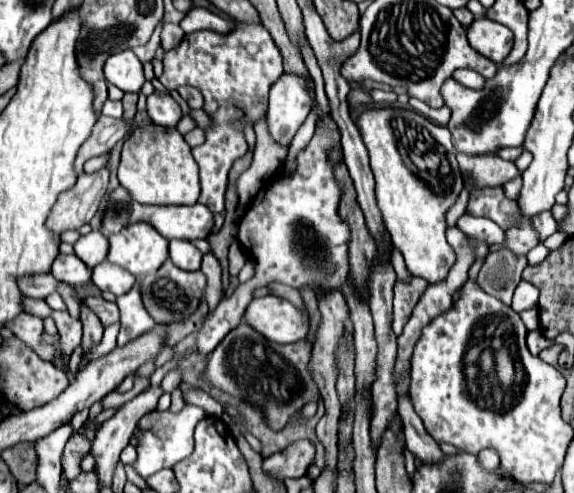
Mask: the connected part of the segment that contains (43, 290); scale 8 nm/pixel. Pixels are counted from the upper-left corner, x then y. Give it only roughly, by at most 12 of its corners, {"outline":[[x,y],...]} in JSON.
{"outline":[[24,275],[20,291],[44,299],[58,281],[48,275]]}

